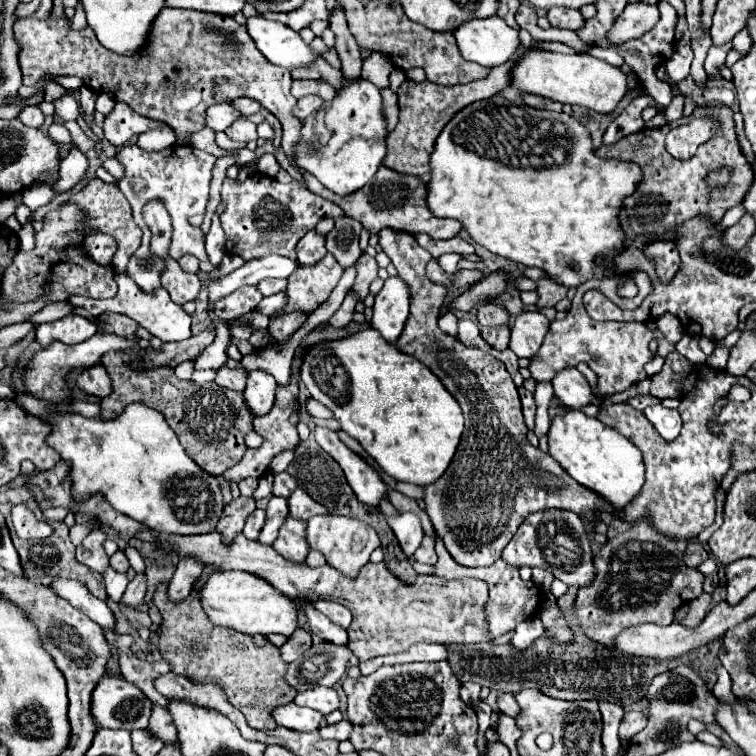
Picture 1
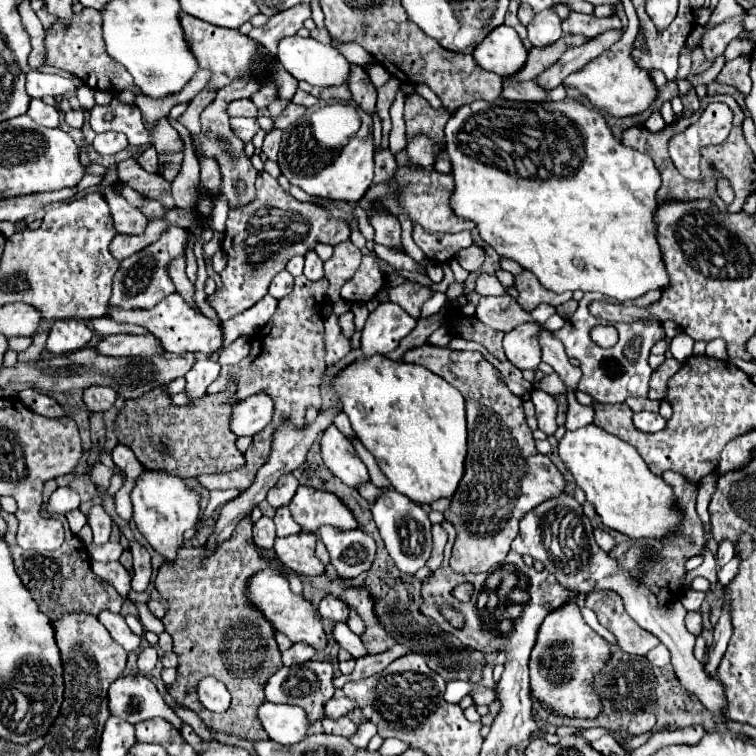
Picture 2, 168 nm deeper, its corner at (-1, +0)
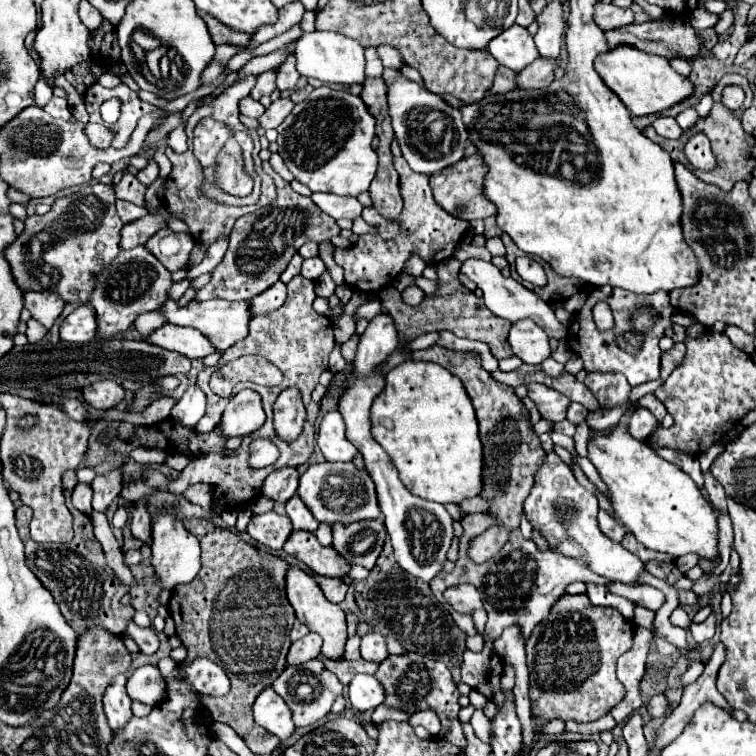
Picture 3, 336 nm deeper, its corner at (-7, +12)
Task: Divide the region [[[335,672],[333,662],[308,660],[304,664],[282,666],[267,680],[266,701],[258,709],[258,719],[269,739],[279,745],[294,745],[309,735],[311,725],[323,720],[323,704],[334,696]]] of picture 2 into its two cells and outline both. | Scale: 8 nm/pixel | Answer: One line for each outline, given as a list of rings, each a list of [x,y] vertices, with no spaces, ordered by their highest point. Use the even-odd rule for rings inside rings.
[[[308,660],[304,664],[282,666],[267,680],[265,686],[266,701],[281,704],[292,704],[306,709],[311,725],[323,720],[323,704],[334,696],[335,672],[333,662],[328,660]]]
[[[265,701],[258,709],[258,719],[269,739],[279,745],[294,745],[309,735],[311,730],[306,709],[292,704]]]

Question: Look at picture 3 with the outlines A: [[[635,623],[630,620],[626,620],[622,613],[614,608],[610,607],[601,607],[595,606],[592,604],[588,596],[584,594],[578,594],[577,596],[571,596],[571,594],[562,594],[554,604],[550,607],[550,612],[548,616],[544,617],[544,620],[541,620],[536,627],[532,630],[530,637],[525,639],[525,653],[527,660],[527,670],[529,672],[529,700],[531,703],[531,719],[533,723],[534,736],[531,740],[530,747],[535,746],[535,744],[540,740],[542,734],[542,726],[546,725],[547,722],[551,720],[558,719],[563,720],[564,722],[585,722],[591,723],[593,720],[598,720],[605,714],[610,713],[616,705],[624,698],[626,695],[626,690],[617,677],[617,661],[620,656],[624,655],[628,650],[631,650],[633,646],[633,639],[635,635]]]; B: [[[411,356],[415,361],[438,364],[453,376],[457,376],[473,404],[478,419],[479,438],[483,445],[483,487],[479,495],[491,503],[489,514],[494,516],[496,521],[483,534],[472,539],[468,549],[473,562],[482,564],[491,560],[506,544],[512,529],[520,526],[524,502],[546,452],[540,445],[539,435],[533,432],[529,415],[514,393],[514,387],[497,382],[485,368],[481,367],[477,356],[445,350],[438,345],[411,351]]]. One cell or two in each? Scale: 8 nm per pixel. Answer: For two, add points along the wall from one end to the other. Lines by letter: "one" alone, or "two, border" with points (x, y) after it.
A: one
B: one

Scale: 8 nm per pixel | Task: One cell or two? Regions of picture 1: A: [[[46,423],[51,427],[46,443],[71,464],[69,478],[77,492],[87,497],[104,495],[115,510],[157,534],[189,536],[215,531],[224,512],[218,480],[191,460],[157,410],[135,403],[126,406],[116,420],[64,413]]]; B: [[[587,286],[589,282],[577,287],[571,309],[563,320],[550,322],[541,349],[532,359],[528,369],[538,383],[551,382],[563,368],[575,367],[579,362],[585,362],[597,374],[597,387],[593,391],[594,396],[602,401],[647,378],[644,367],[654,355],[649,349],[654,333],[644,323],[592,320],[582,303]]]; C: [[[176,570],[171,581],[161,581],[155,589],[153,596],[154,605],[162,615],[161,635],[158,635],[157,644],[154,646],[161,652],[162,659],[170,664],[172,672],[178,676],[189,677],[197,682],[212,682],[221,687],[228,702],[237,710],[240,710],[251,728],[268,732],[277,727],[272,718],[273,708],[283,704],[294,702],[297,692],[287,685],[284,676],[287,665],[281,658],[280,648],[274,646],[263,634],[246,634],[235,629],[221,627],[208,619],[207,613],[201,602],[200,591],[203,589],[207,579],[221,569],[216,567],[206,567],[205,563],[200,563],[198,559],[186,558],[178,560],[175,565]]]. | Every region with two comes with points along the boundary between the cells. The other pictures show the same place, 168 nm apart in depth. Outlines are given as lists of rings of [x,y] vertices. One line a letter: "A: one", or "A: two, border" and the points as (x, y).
A: one
B: one
C: two, border (205, 566), (192, 589), (180, 601), (175, 602), (167, 595), (167, 587), (170, 581)

